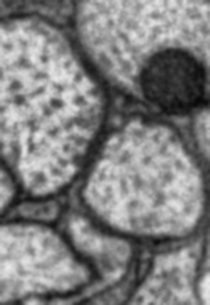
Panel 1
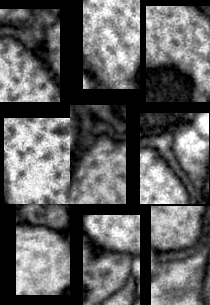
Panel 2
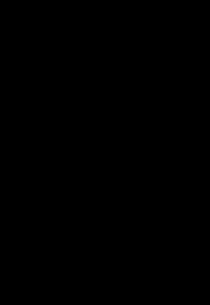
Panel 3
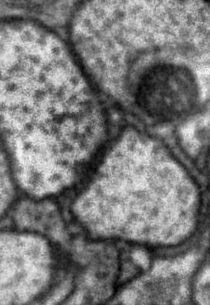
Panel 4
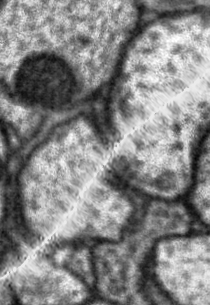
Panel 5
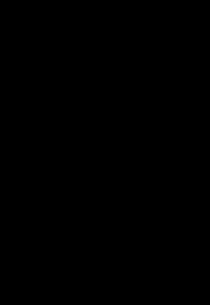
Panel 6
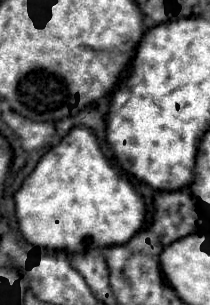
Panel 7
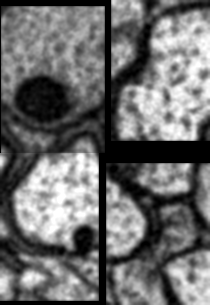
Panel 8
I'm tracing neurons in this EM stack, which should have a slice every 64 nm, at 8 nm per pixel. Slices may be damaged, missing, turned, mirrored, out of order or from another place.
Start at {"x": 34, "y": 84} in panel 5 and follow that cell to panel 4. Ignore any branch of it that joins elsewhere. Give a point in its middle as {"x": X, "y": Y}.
{"x": 151, "y": 44}

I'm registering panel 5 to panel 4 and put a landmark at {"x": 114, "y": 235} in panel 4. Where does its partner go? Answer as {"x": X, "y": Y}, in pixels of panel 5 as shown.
{"x": 86, "y": 231}

